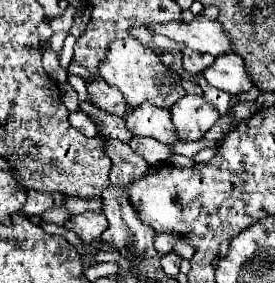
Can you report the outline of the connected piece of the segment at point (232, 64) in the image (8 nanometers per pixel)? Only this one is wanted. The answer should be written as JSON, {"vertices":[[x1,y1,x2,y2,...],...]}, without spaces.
{"vertices":[[224,54,224,58,216,58,212,66,204,70,204,78,218,90,224,90,232,96,240,96,254,86,254,80,244,68,244,58,238,54]]}

